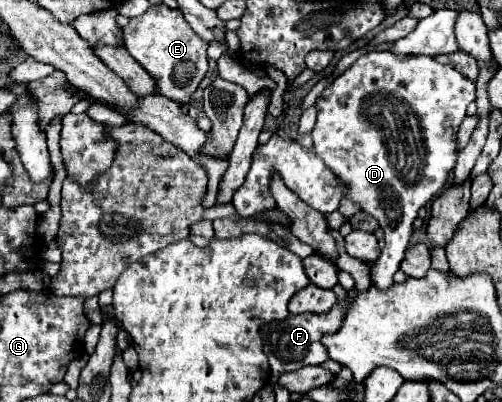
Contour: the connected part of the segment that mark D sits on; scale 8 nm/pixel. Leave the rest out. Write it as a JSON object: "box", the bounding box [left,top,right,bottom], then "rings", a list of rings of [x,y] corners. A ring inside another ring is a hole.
{"box":[311,50,475,290],"rings":[[[383,50],[383,52],[371,52],[371,54],[361,56],[351,68],[347,68],[341,76],[337,76],[335,82],[331,86],[327,86],[323,90],[323,94],[317,98],[317,102],[315,102],[317,104],[317,124],[315,124],[313,132],[311,132],[315,152],[349,186],[347,198],[359,202],[361,204],[361,210],[365,210],[367,214],[377,216],[379,226],[385,232],[385,248],[381,250],[381,256],[371,266],[371,282],[373,282],[373,286],[377,286],[377,290],[387,290],[387,288],[391,288],[395,284],[393,274],[399,270],[399,264],[401,264],[401,260],[405,256],[405,250],[409,246],[409,238],[411,238],[411,232],[413,232],[411,230],[413,228],[413,220],[417,218],[419,208],[423,204],[427,204],[445,186],[449,172],[455,168],[455,160],[457,160],[457,140],[455,140],[455,134],[459,130],[461,120],[465,118],[467,106],[473,100],[475,100],[475,84],[469,82],[465,76],[461,76],[457,70],[453,70],[449,64],[439,64],[437,60],[433,60],[429,56],[405,56],[405,58],[399,58],[399,56],[393,56],[387,50]]]}

